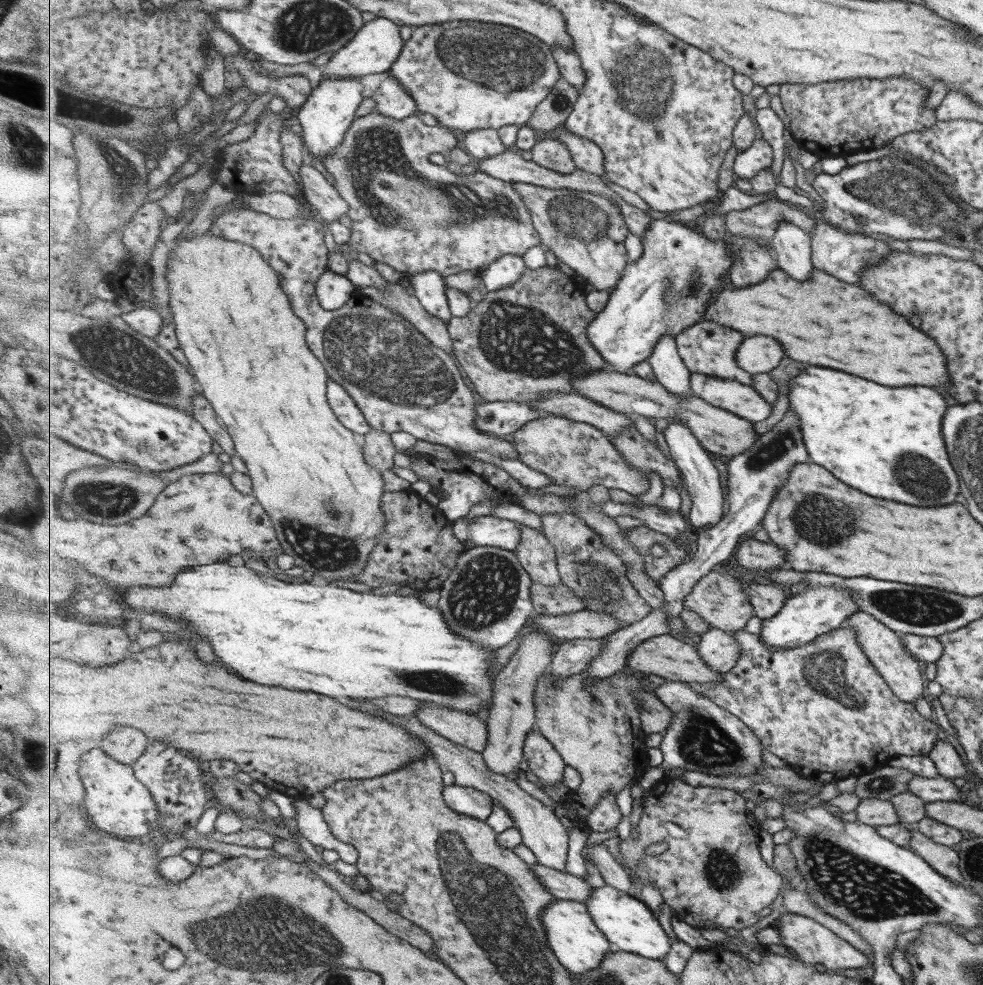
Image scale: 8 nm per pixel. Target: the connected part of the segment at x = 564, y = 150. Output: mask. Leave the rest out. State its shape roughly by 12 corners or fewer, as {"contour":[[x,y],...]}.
{"contour":[[558,138],[539,141],[532,160],[568,175],[577,170],[570,149]]}

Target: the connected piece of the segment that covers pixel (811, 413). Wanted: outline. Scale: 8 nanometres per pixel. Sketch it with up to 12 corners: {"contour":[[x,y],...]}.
{"contour":[[807,366],[791,384],[811,462],[911,506],[959,492],[947,402]]}

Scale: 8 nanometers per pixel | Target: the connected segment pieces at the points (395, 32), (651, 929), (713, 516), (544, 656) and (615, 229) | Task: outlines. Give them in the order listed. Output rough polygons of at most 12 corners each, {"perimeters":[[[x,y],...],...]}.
{"perimeters":[[[375,17],[321,67],[322,78],[389,73],[398,24]],[[606,884],[585,903],[616,950],[659,961],[673,944],[643,901]],[[669,420],[663,433],[692,500],[696,531],[726,516],[721,474],[694,430]],[[534,630],[496,676],[487,766],[510,777],[536,727],[553,642]],[[515,183],[542,244],[597,290],[630,228],[598,192]]]}

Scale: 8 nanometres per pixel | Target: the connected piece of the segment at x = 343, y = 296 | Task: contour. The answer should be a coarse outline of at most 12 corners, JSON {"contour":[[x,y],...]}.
{"contour":[[327,271],[317,282],[323,308],[338,311],[357,292],[349,277]]}

